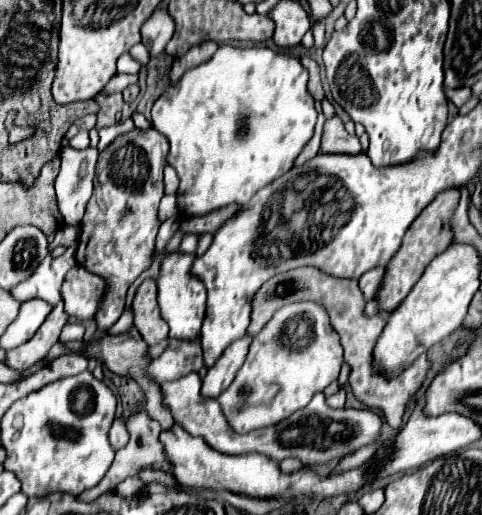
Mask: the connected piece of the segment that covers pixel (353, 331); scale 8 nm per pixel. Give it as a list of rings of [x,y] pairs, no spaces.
[[[311,265],[277,273],[267,283],[263,283],[261,289],[255,293],[255,297],[251,301],[251,307],[253,307],[251,309],[251,325],[249,325],[247,333],[257,335],[263,329],[263,325],[269,321],[269,317],[273,317],[273,313],[277,309],[281,309],[289,303],[309,301],[309,299],[319,303],[327,311],[333,329],[341,335],[341,345],[345,349],[345,361],[351,365],[349,383],[351,383],[353,393],[357,395],[357,399],[361,403],[365,403],[369,409],[383,411],[387,423],[393,429],[399,429],[399,423],[401,423],[401,417],[403,417],[403,411],[405,411],[405,403],[409,401],[409,397],[421,385],[425,371],[427,371],[427,361],[421,359],[421,365],[419,365],[419,361],[415,361],[411,365],[411,373],[401,373],[399,377],[391,377],[391,379],[377,375],[373,371],[371,351],[373,351],[373,345],[375,345],[381,329],[385,327],[385,321],[381,317],[365,319],[365,315],[363,315],[365,297],[361,293],[359,285],[357,285],[357,279],[339,279],[339,277],[323,273],[321,269],[311,267]]]

